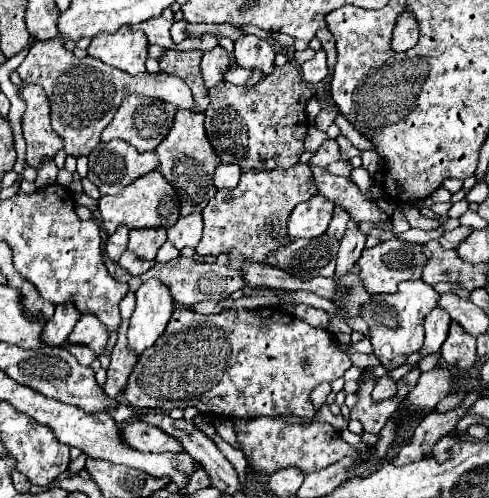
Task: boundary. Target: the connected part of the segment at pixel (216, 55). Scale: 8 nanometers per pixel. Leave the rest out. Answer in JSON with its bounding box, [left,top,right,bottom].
[200,45,230,89]

